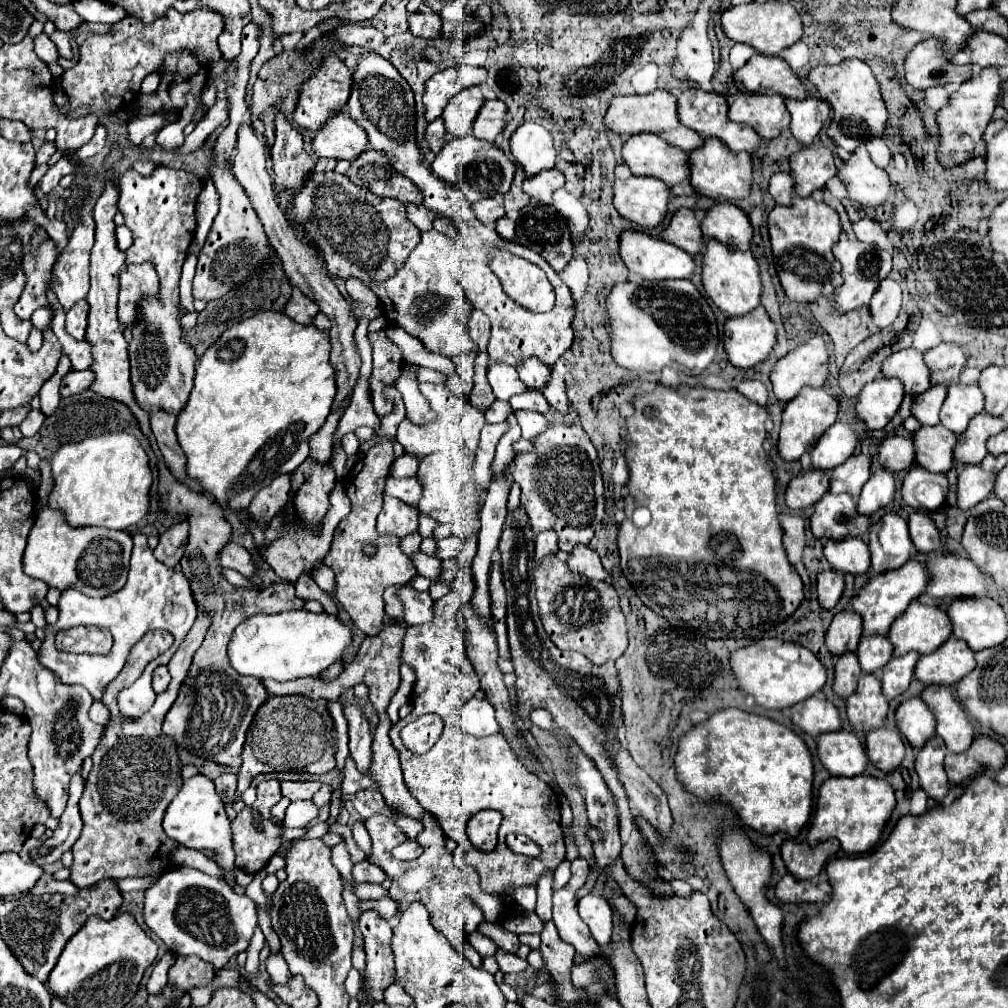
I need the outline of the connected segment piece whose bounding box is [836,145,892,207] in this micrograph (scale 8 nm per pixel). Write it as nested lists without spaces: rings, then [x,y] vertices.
[[[866,145],[850,153],[850,159],[844,161],[836,177],[846,185],[850,199],[862,205],[882,205],[892,193],[888,175],[872,163]]]

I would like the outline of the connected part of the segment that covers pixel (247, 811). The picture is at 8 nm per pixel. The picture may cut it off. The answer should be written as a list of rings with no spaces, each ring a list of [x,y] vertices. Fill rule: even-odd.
[[[270,779],[270,781],[260,781],[256,785],[256,801],[250,807],[244,807],[236,819],[232,821],[232,841],[234,841],[234,853],[236,853],[236,867],[246,871],[246,873],[258,873],[260,869],[266,867],[268,859],[278,851],[282,845],[280,825],[270,823],[270,809],[282,799],[280,795],[280,781]]]

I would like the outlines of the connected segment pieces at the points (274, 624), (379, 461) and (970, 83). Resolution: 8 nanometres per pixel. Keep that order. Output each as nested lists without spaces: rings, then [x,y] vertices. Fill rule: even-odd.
[[[282,611],[260,613],[244,619],[230,639],[228,659],[232,667],[244,677],[290,681],[310,675],[320,675],[330,663],[342,659],[352,643],[352,629],[338,617],[328,613]]]
[[[384,441],[372,447],[350,469],[346,479],[348,485],[346,491],[352,501],[352,511],[338,525],[332,549],[326,557],[326,565],[336,573],[336,591],[332,597],[348,611],[354,627],[364,635],[376,635],[376,631],[384,627],[384,601],[382,601],[384,589],[390,585],[404,585],[416,575],[414,565],[400,551],[400,539],[392,535],[378,535],[376,531],[376,517],[382,511],[384,481],[390,475],[390,466],[394,460],[392,443]],[[364,543],[374,543],[378,547],[376,555],[372,557],[364,555],[362,553]]]
[[[996,67],[982,69],[976,77],[968,79],[966,83],[960,85],[958,91],[954,91],[948,99],[948,103],[938,111],[936,123],[938,123],[938,137],[940,143],[936,145],[936,155],[938,163],[944,169],[950,169],[954,165],[962,165],[974,157],[984,155],[984,141],[982,133],[986,125],[992,119],[994,107],[998,105],[998,93],[1000,93],[1000,77]]]

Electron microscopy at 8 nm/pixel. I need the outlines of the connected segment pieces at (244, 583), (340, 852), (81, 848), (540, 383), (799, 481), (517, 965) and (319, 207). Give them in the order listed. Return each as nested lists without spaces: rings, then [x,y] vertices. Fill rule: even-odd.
[[[222,569],[222,575],[224,575],[224,577],[226,577],[226,581],[230,581],[232,585],[238,585],[238,587],[252,587],[252,585],[250,585],[250,581],[248,581],[244,575],[240,575],[238,571]]]
[[[342,839],[338,845],[332,847],[332,863],[334,863],[334,867],[340,871],[340,875],[344,875],[344,877],[350,881],[350,885],[354,887],[354,881],[352,881],[352,875],[350,875],[350,871],[352,871],[352,861],[350,861],[350,853],[346,851],[344,839]]]
[[[202,613],[192,629],[188,631],[186,639],[174,653],[174,657],[168,663],[172,681],[164,693],[158,695],[154,707],[140,719],[124,723],[122,713],[116,707],[116,697],[120,690],[126,688],[144,671],[144,667],[162,655],[172,645],[172,635],[168,631],[148,631],[132,649],[126,659],[126,665],[119,675],[108,687],[102,698],[102,703],[112,711],[112,723],[106,727],[106,733],[102,735],[92,761],[94,767],[90,771],[90,777],[86,781],[86,789],[80,799],[80,813],[84,821],[84,829],[80,839],[74,843],[74,871],[70,875],[70,881],[84,889],[90,887],[102,879],[114,877],[144,877],[154,875],[160,877],[162,873],[176,869],[172,863],[172,849],[178,847],[170,837],[166,837],[162,829],[162,819],[168,803],[182,787],[180,769],[182,763],[176,755],[176,743],[174,739],[168,739],[168,735],[162,733],[162,721],[172,703],[176,701],[178,689],[182,681],[188,675],[188,669],[192,665],[192,657],[196,649],[202,645],[204,635],[210,627],[212,619],[210,613]]]
[[[524,359],[524,363],[520,363],[516,371],[520,379],[528,385],[528,389],[542,389],[550,375],[550,367],[540,363],[540,359]]]
[[[816,469],[794,477],[786,489],[786,507],[792,511],[812,507],[824,493],[828,493],[828,481],[828,473]]]
[[[498,949],[496,961],[498,961],[498,965],[500,965],[500,969],[502,969],[504,973],[522,973],[522,971],[526,971],[526,967],[528,967],[528,961],[518,959],[518,957],[514,957],[512,953],[506,953],[504,949]]]
[[[316,171],[296,199],[282,205],[288,215],[302,221],[306,233],[322,251],[330,277],[356,277],[366,287],[392,277],[420,241],[420,229],[408,221],[406,207],[400,201],[380,199],[364,187],[356,187],[342,173]]]

